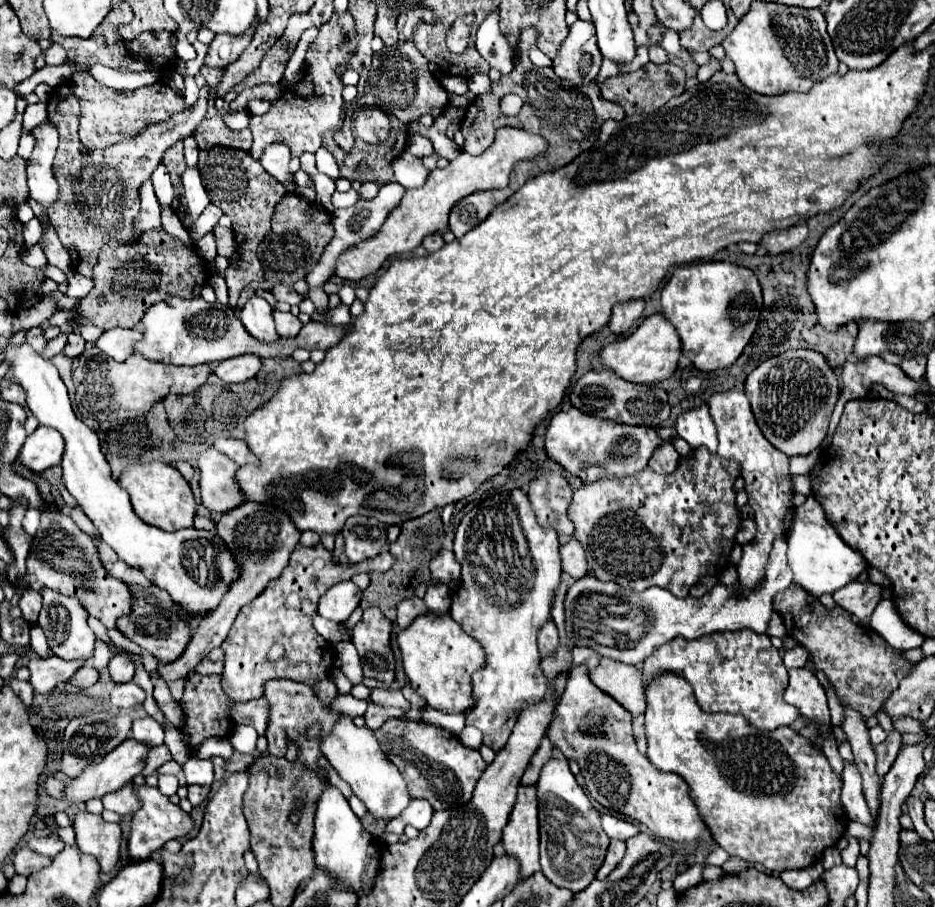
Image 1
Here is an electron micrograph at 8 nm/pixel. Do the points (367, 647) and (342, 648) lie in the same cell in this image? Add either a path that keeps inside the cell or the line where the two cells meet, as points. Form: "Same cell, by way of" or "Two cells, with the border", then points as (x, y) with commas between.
Two cells, with the border (353, 641), (354, 646), (358, 651), (365, 677)

